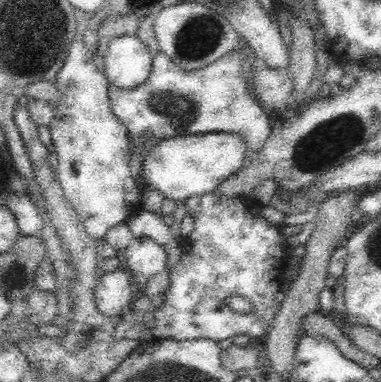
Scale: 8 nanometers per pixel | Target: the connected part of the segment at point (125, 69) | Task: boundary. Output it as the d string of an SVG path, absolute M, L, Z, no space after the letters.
M122 35L111 40L102 59L112 85L133 89L149 78L154 55L136 35Z

